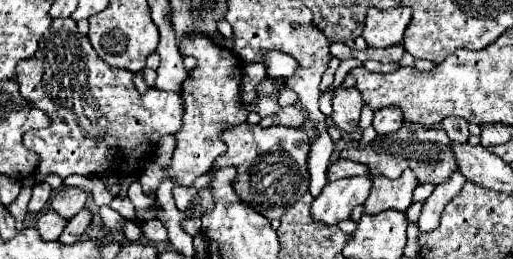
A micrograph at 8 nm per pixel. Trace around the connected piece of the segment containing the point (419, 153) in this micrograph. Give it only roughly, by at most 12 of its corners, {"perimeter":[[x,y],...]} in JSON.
{"perimeter":[[402,127],[340,153],[372,175],[440,185],[456,171],[444,129]]}

